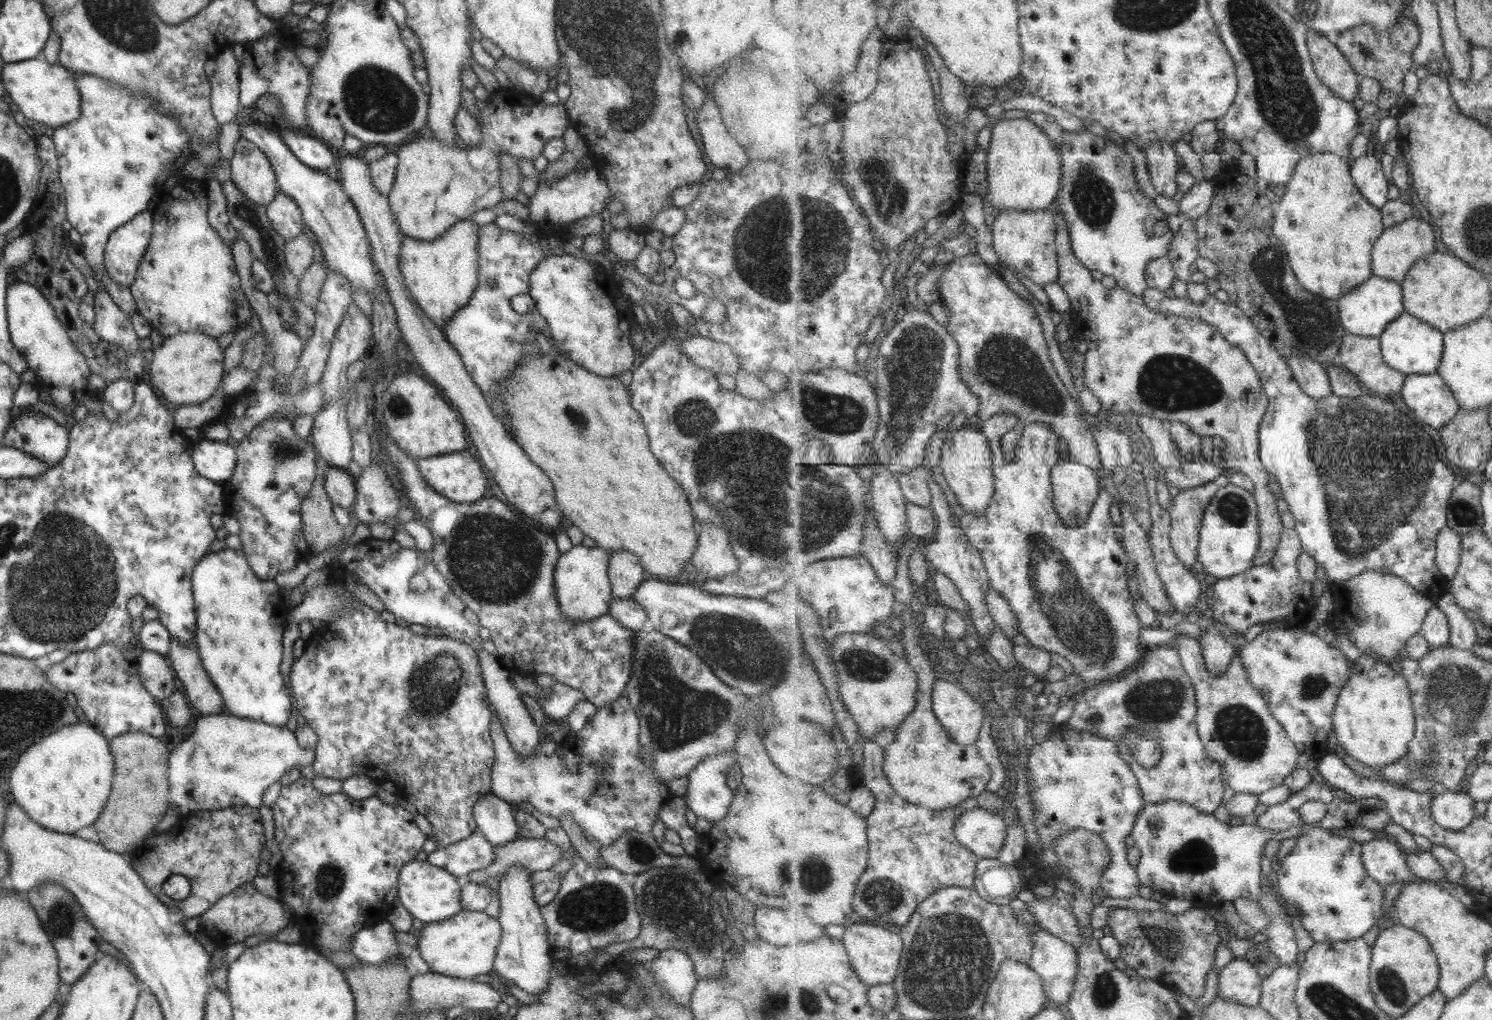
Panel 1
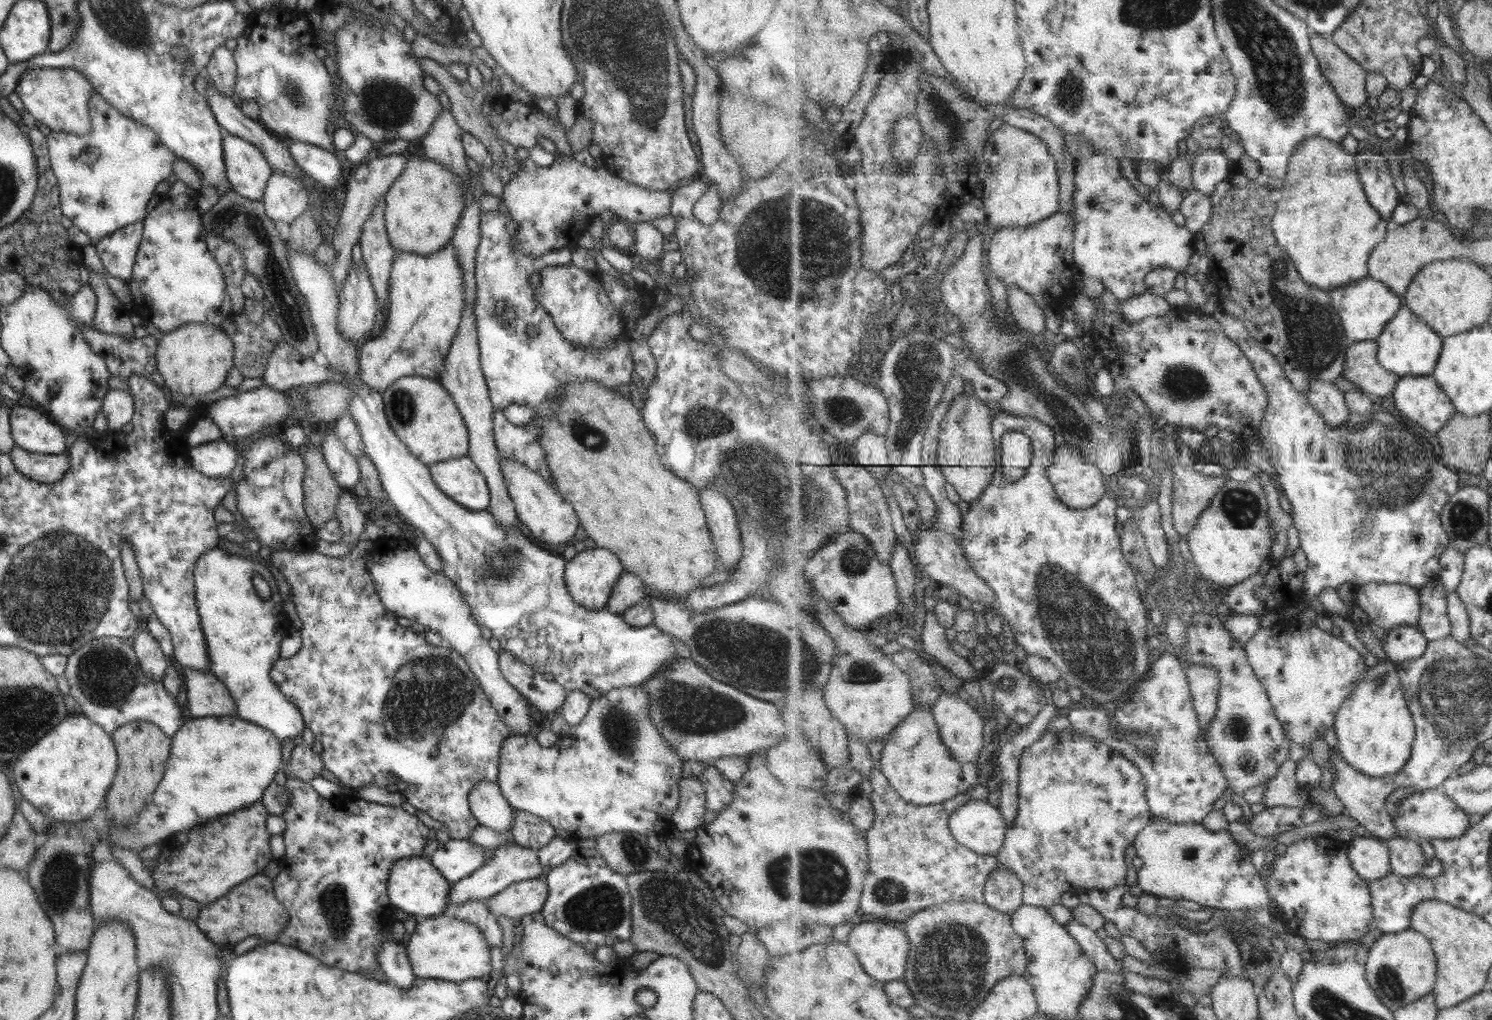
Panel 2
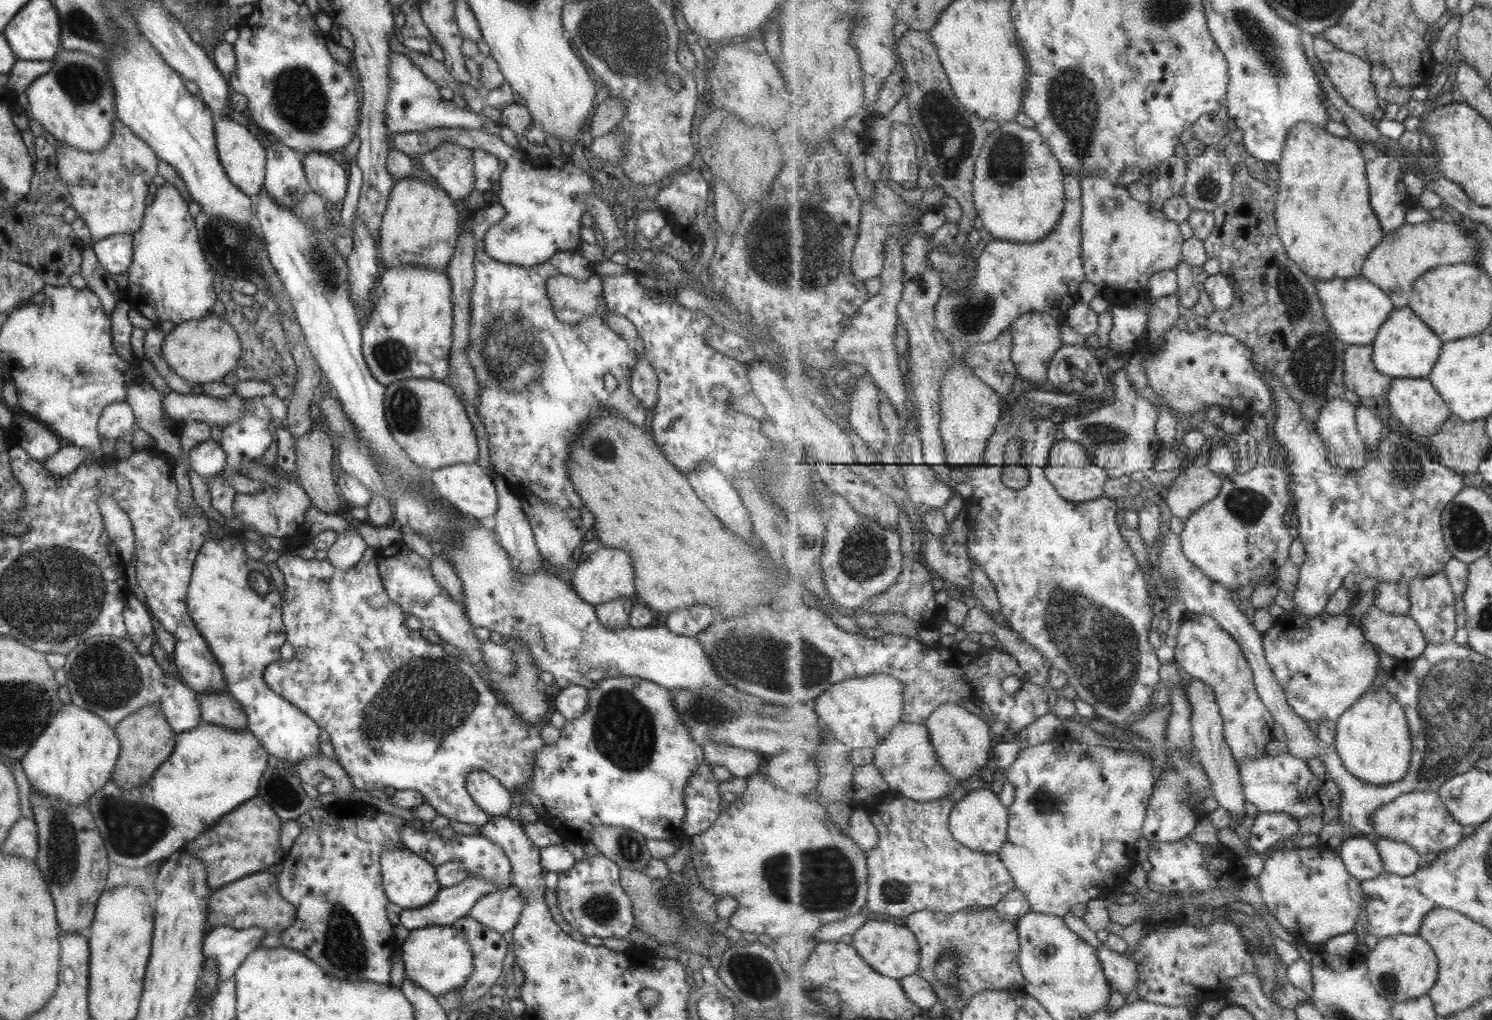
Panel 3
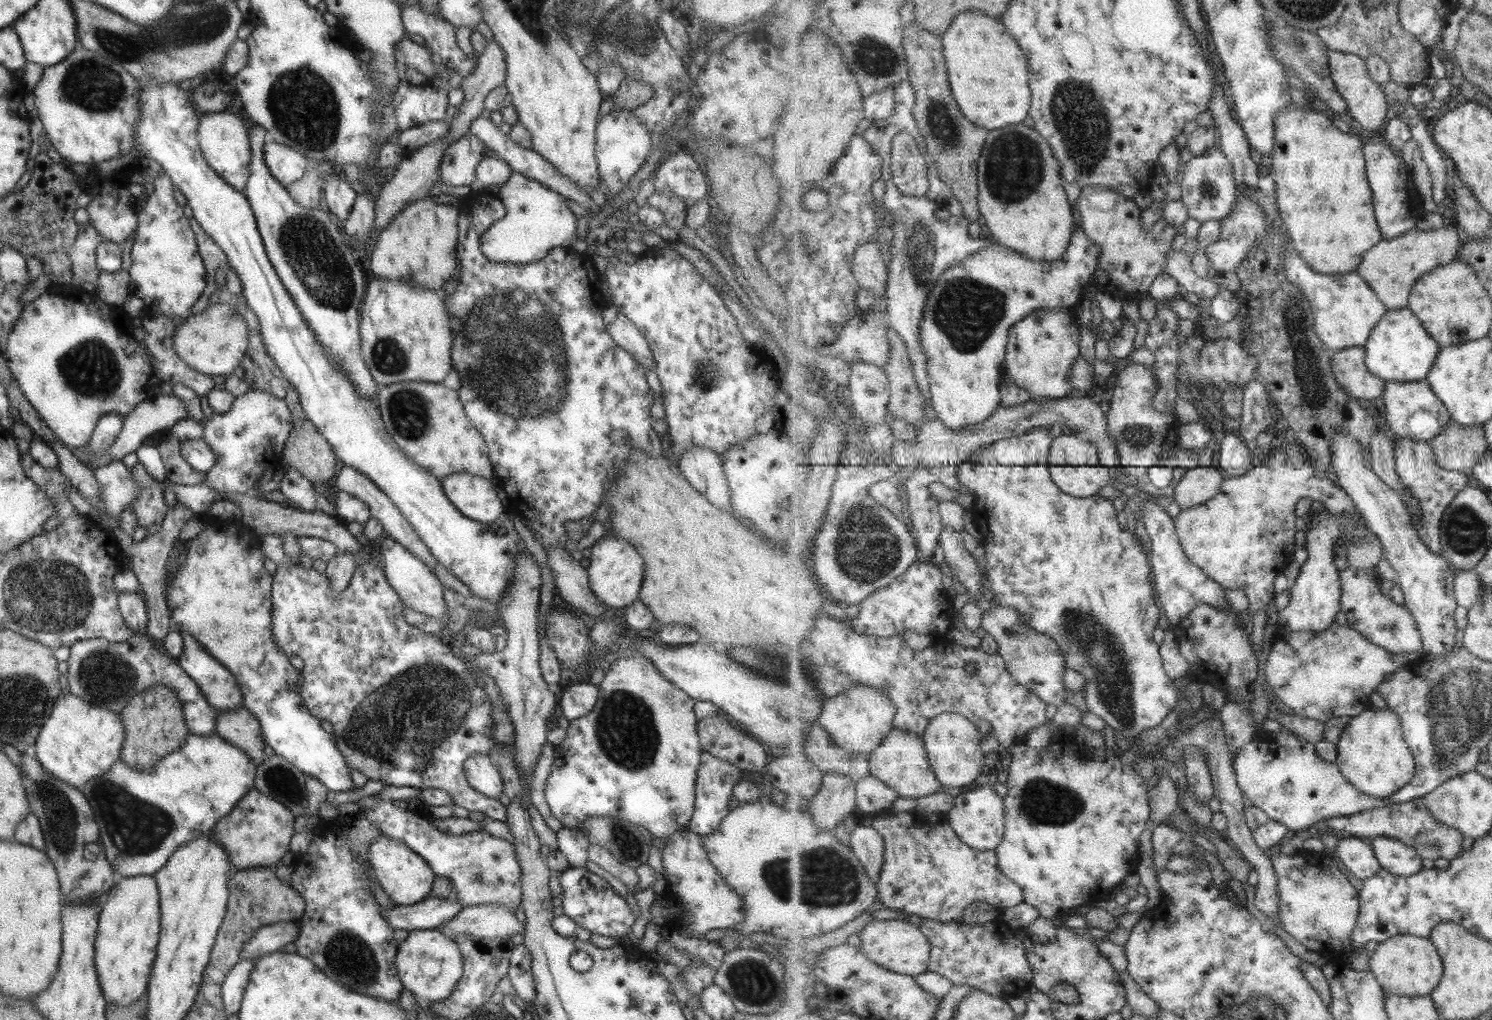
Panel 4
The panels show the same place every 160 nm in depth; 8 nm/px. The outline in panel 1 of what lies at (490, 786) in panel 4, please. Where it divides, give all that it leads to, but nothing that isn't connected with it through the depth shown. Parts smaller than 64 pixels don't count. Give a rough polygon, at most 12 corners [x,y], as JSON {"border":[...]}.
{"border":[[490,792],[472,806],[477,830],[493,848],[517,838],[511,804]]}

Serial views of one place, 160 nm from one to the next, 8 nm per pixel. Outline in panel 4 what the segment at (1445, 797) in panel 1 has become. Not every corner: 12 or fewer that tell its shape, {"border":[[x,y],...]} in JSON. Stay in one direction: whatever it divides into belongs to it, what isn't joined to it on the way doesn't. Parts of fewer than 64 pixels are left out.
{"border":[[1423,799],[1327,820],[1346,837],[1399,839],[1451,862],[1465,836]]}

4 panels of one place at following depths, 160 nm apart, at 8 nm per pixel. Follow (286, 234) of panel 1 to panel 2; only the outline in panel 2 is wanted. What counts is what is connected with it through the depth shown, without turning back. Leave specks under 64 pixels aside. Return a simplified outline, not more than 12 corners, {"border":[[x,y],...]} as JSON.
{"border":[[272,172],[260,201],[290,225],[307,210],[305,187]]}

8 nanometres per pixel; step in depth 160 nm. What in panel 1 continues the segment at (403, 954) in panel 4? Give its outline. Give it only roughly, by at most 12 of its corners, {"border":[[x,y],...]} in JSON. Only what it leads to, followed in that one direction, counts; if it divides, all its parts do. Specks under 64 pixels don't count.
{"border":[[459,911],[416,946],[433,974],[493,974],[498,918]]}

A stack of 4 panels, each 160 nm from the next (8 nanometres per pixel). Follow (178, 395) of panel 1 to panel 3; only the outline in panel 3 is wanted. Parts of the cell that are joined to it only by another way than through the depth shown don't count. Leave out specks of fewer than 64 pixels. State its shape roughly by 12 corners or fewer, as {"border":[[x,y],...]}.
{"border":[[213,314],[175,325],[160,352],[189,385],[222,381],[242,354]]}

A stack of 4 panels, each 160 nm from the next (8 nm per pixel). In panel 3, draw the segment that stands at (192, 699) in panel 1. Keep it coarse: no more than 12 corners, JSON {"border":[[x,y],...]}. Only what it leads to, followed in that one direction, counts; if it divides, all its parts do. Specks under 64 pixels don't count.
{"border":[[226,690],[195,693],[201,722],[247,729]]}

